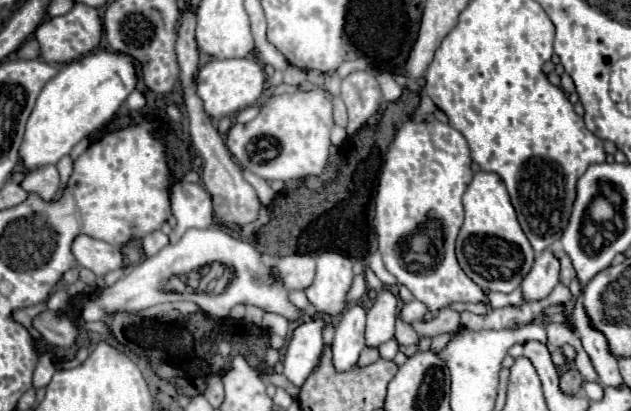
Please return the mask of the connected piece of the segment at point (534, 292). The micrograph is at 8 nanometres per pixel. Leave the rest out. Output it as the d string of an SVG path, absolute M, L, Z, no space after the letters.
M544 250L536 256L530 274L522 280L522 298L524 300L542 300L546 298L552 288L558 284L560 262L554 258L550 250Z

